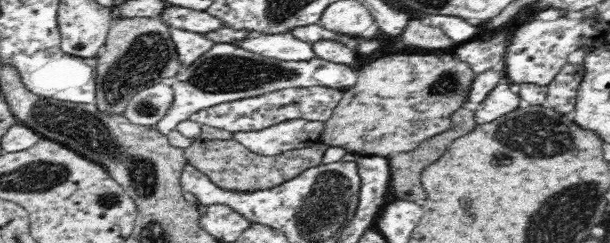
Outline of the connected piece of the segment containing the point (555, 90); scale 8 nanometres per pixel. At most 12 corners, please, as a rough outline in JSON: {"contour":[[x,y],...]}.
{"contour":[[566,62],[547,85],[544,105],[575,111],[584,64]]}

